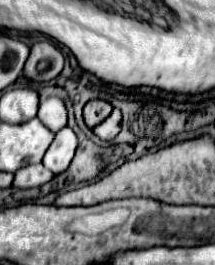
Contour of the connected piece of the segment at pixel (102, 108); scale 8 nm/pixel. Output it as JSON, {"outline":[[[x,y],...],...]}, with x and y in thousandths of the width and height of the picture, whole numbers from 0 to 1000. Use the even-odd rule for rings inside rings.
{"outline":[[[423,377],[423,385],[405,385],[395,408],[386,408],[395,468],[414,483],[442,483],[451,468],[470,468],[498,445],[498,430],[516,430],[516,415],[526,415],[526,400],[507,385],[488,385],[488,377]]]}

